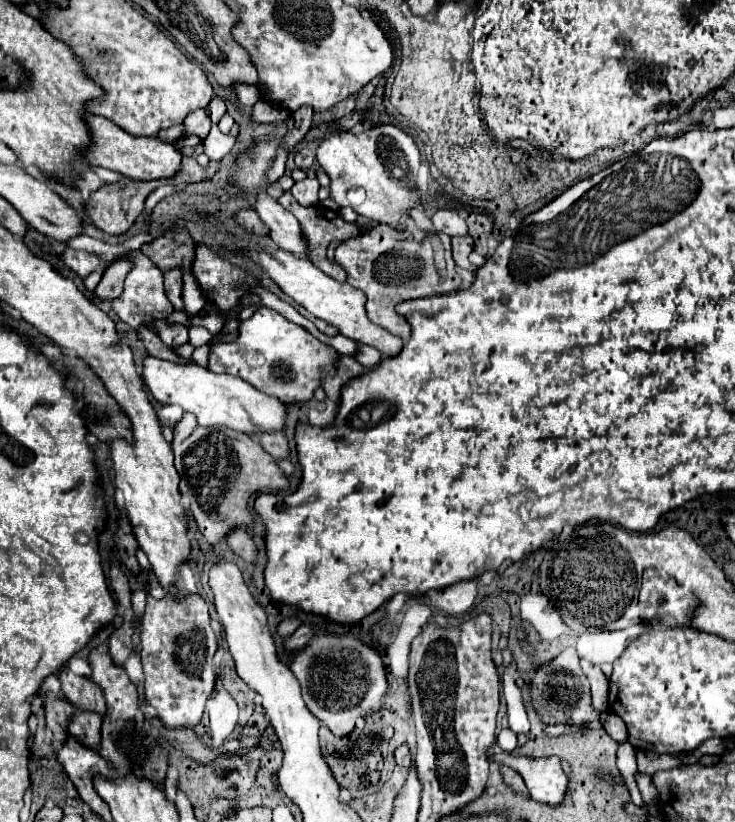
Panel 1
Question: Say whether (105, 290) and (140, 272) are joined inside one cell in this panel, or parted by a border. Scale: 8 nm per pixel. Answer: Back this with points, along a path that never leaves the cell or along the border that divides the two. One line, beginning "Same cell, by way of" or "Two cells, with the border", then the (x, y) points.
Two cells, with the border (111, 302), (124, 293), (124, 280), (132, 267), (132, 263), (129, 260), (117, 260)

